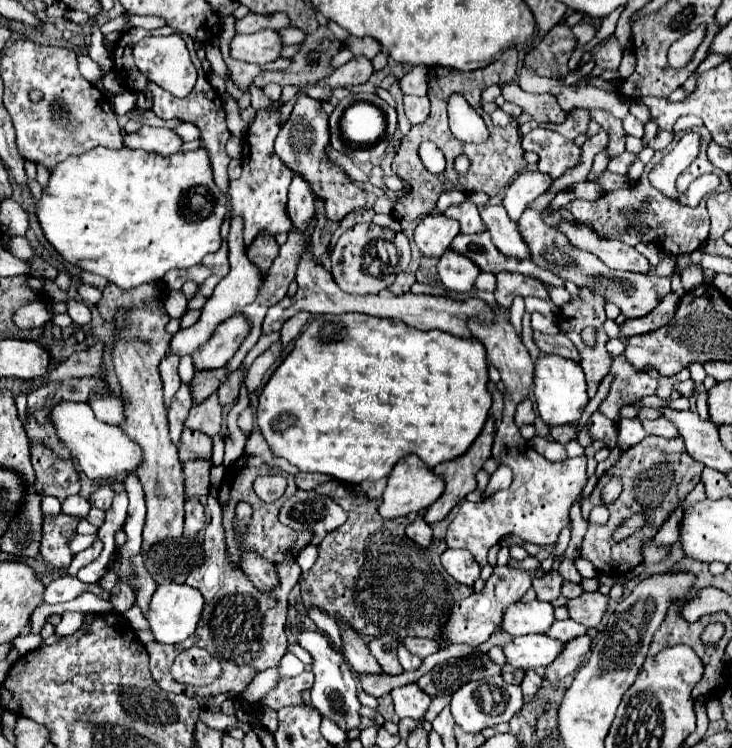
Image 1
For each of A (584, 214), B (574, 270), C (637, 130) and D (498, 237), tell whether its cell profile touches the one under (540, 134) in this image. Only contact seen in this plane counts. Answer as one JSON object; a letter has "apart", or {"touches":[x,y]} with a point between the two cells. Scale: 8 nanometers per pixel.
{"A":"apart","B":{"touches":[570,166]},"C":"apart","D":"apart"}

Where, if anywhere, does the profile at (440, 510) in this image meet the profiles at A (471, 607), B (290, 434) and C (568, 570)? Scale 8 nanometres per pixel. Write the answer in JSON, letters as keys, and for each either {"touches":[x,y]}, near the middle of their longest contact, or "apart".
{"A":"apart","B":{"touches":[467,447]},"C":"apart"}

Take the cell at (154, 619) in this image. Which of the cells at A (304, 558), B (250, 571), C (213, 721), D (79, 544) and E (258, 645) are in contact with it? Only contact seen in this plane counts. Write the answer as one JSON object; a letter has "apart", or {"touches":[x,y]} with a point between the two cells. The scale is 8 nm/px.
{"A":"apart","B":"apart","C":"apart","D":"apart","E":{"touches":[200,614]}}

